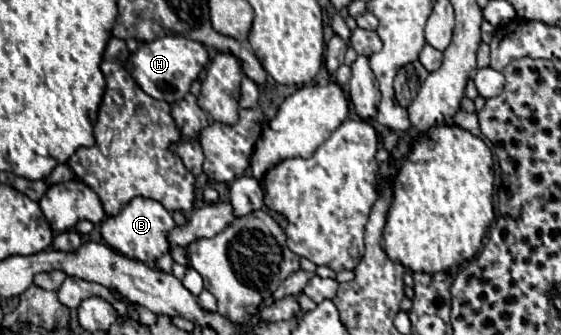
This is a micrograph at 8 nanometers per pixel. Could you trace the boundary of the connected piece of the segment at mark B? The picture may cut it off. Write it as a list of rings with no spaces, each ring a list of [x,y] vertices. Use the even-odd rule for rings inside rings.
[[[133,198],[119,216],[111,216],[107,220],[103,220],[101,224],[101,234],[103,240],[117,252],[121,252],[123,256],[131,258],[131,260],[139,260],[145,264],[151,264],[153,260],[157,260],[159,256],[169,252],[169,242],[167,236],[169,232],[175,228],[175,222],[171,218],[171,214],[157,202],[151,198]]]

